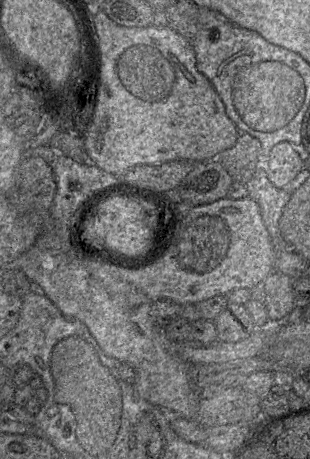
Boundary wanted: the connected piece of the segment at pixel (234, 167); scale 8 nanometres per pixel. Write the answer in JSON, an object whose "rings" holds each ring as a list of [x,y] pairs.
{"rings":[[[238,129],[238,138],[233,147],[219,153],[216,160],[228,172],[233,181],[246,184],[259,165],[260,141]]]}

